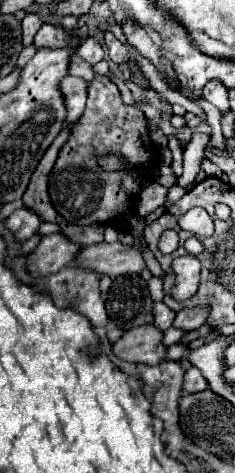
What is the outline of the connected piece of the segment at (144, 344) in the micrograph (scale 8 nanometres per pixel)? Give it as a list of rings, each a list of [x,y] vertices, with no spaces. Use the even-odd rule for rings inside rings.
[[[142,325],[126,331],[120,341],[114,343],[114,353],[120,359],[132,363],[156,365],[166,361],[168,347],[162,343],[164,333],[156,325]]]

